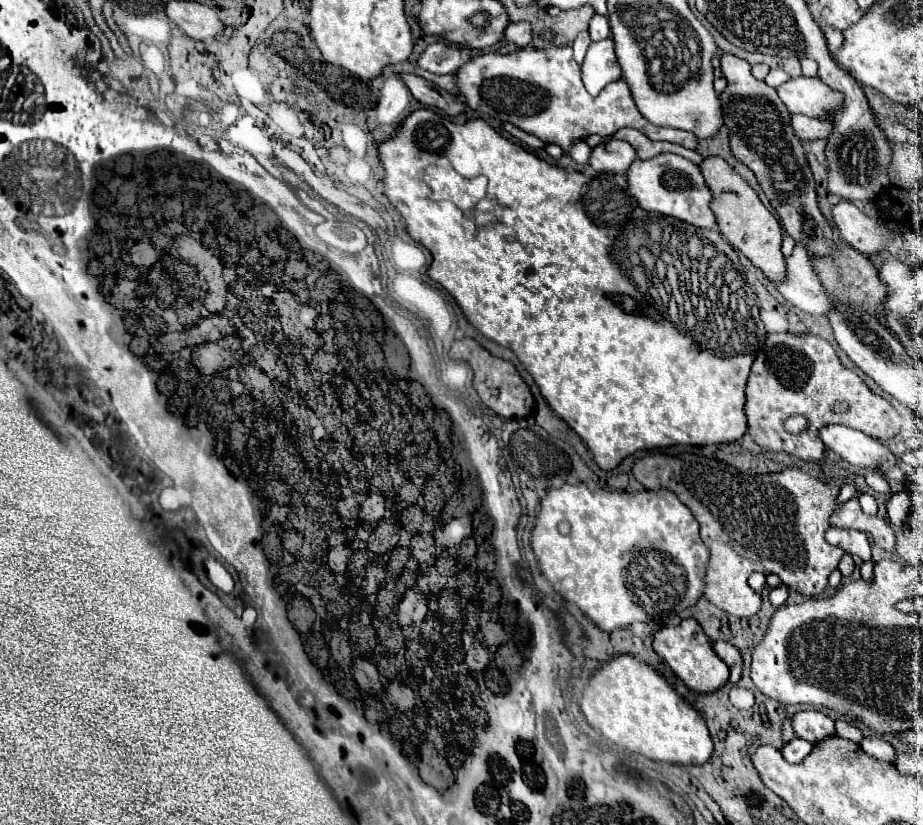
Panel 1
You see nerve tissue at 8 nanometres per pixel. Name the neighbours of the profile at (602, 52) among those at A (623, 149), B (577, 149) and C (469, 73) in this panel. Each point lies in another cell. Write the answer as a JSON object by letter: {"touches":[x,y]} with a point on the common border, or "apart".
{"A":"apart","B":"apart","C":{"touches":[585,86]}}

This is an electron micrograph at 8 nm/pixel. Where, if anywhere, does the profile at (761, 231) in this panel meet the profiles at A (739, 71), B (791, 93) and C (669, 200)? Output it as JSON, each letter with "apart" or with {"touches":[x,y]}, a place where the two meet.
{"A":{"touches":[779,221]},"B":"apart","C":{"touches":[709,193]}}

